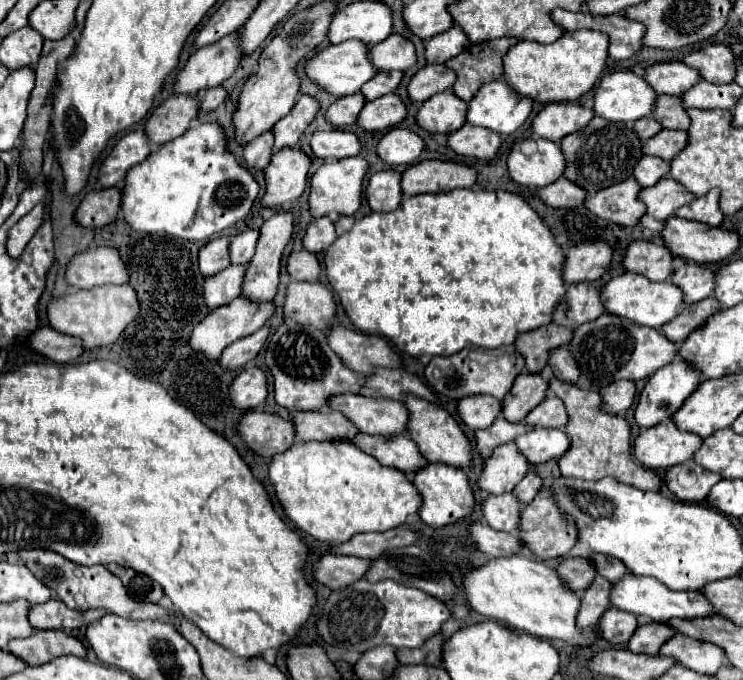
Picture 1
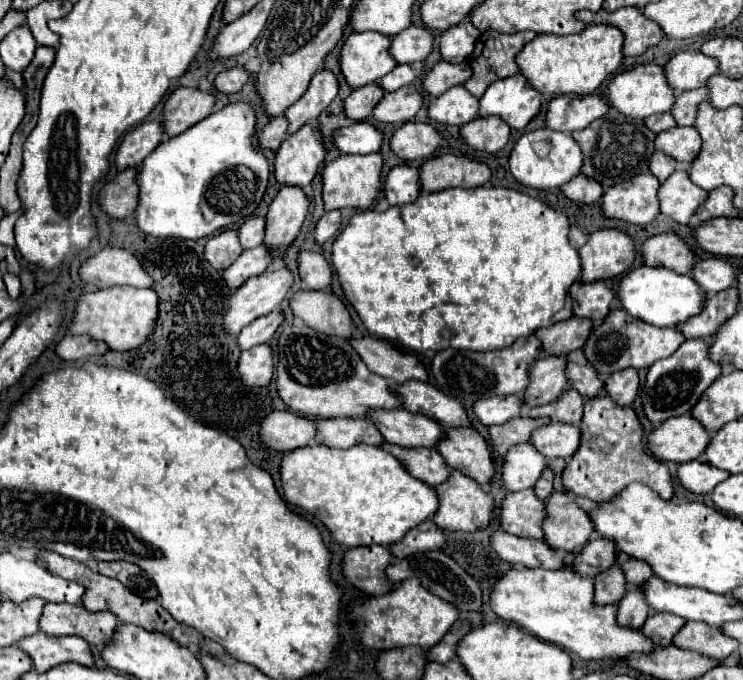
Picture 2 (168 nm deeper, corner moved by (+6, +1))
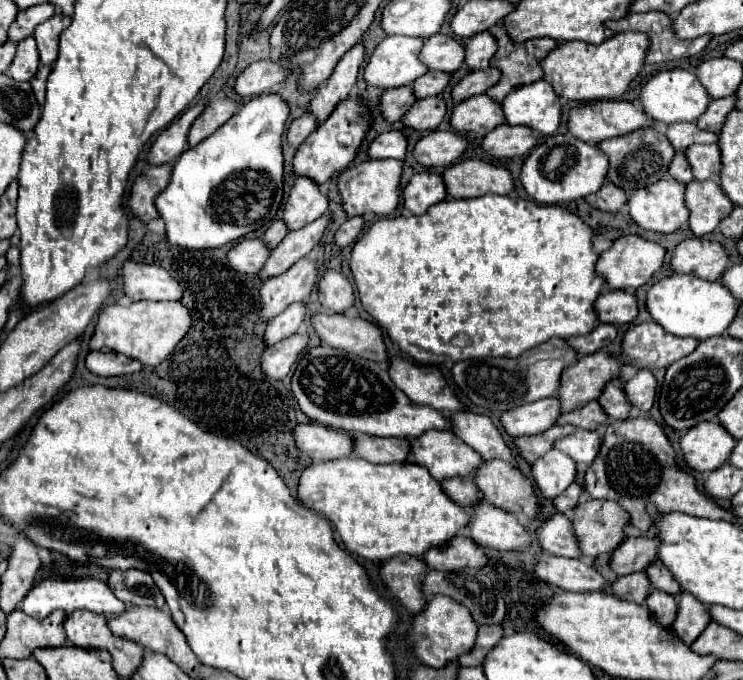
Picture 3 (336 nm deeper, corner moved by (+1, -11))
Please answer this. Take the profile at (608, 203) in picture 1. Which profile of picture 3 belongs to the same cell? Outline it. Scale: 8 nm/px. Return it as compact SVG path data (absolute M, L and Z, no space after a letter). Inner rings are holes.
M662 178L646 188L636 190L628 198L630 216L638 226L652 232L670 234L688 222L688 208L684 204L686 184L674 178Z

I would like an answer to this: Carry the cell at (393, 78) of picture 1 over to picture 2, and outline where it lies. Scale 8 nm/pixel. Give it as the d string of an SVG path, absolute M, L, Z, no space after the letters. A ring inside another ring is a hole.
M413 62L413 64L399 64L397 68L393 68L393 72L385 74L381 80L379 80L379 86L385 90L385 92L393 92L401 86L407 86L411 84L423 70L423 62Z

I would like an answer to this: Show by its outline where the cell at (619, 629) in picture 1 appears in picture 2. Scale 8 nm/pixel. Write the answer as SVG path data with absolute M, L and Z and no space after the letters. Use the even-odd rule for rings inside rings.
M637 588L629 590L617 604L617 622L619 624L629 624L629 628L641 628L647 616L649 616L649 608Z

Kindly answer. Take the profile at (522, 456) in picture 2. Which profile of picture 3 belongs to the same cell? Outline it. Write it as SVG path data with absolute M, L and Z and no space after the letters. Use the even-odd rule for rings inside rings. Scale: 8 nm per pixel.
M550 450L534 462L532 474L544 498L556 498L576 480L576 462L560 450Z

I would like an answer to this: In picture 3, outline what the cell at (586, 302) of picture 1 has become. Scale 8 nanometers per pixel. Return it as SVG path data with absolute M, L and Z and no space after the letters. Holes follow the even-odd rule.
M628 290L604 292L596 300L596 314L600 322L630 324L638 316L638 298Z

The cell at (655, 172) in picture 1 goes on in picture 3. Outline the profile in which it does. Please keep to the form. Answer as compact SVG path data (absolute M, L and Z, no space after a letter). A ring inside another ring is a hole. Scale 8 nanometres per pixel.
M678 152L678 154L674 156L668 172L670 172L672 178L676 178L676 180L680 180L680 182L684 182L684 184L688 184L688 182L694 178L694 176L692 176L692 168L690 168L684 152Z

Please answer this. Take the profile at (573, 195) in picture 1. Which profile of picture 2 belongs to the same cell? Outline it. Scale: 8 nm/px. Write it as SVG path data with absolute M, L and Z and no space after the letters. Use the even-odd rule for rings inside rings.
M579 174L575 176L573 180L569 180L569 184L563 184L561 186L561 192L573 200L573 202L583 202L583 204L593 204L601 198L603 194L603 188L599 182L595 180L589 180L587 176Z

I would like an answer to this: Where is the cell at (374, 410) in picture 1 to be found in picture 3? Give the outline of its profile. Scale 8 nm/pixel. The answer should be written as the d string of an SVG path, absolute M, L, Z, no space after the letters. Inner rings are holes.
M430 430L418 440L410 440L410 444L412 462L426 466L438 482L454 476L472 478L484 464L482 456L452 432Z

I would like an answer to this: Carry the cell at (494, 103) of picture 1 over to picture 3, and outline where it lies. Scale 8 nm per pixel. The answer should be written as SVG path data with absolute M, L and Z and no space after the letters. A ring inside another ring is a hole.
M546 80L522 86L502 102L508 124L522 124L538 134L554 134L562 120L562 104Z

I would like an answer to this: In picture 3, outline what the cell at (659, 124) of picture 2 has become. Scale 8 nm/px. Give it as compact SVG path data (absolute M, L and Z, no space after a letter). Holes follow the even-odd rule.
M678 122L678 124L670 124L666 130L668 140L672 142L672 146L680 152L686 150L692 144L710 144L710 142L718 142L718 132L706 132L702 128L698 128L696 122Z

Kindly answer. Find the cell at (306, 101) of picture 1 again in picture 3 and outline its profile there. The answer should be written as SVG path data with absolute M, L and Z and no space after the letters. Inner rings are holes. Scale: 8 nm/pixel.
M358 42L352 50L348 50L342 56L328 82L314 94L308 110L318 118L318 124L322 124L336 108L336 104L350 94L352 86L356 84L362 62L364 62L364 42Z

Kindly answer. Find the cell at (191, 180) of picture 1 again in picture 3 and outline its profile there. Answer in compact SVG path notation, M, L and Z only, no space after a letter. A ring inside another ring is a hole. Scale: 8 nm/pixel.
M268 92L250 98L240 112L230 118L218 132L202 140L202 144L188 148L180 160L172 166L170 184L156 198L156 208L166 222L166 236L170 244L202 250L202 248L222 248L234 240L258 232L268 226L280 208L284 196L284 154L282 154L282 134L286 130L286 120L290 108L280 94Z

